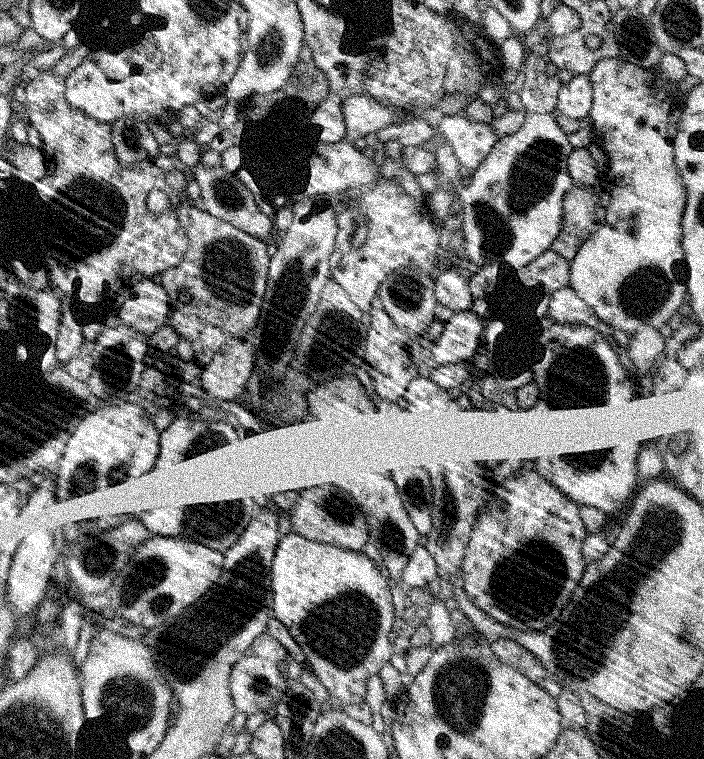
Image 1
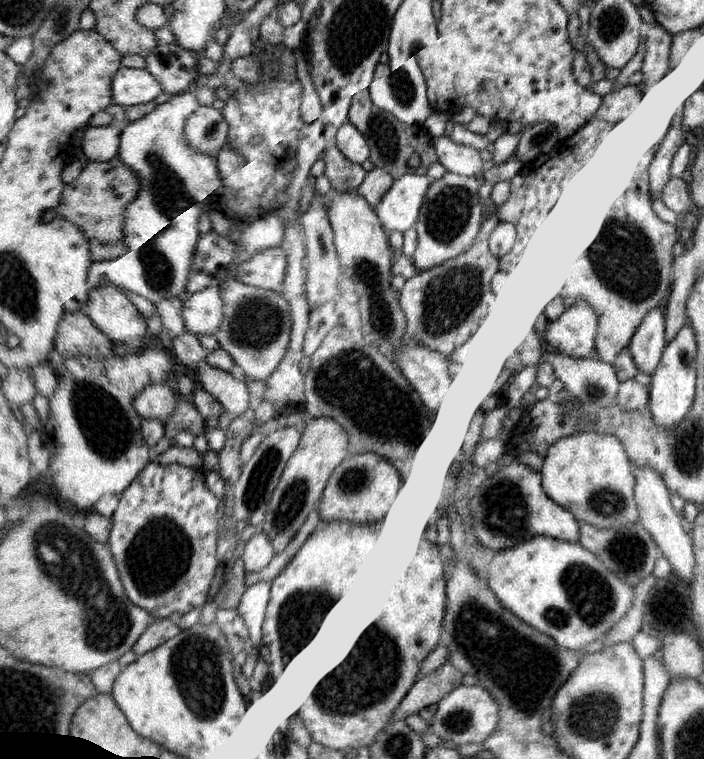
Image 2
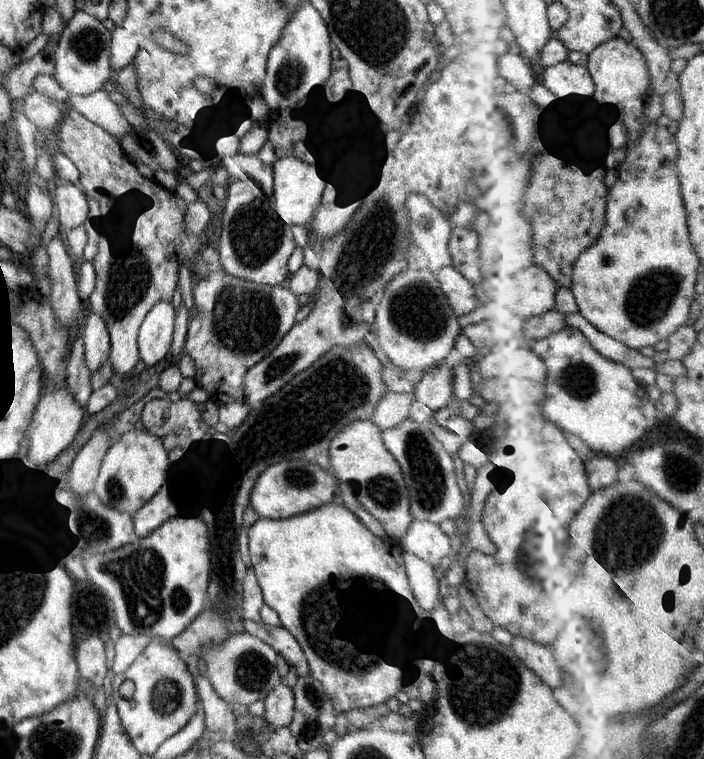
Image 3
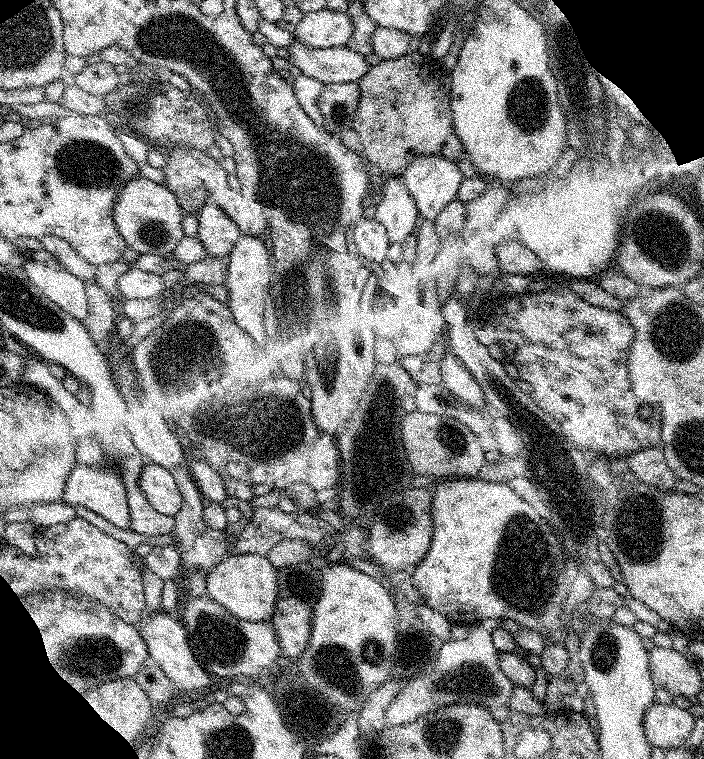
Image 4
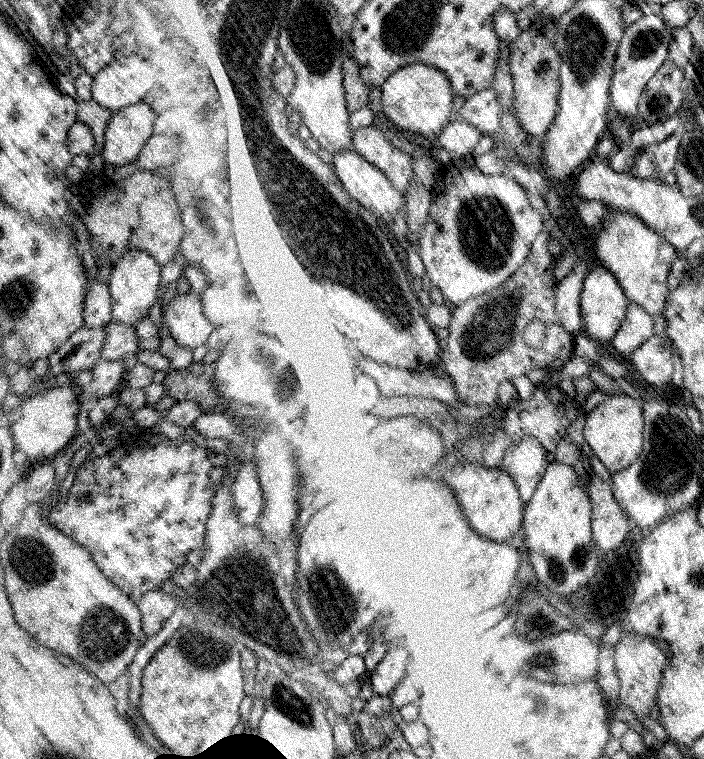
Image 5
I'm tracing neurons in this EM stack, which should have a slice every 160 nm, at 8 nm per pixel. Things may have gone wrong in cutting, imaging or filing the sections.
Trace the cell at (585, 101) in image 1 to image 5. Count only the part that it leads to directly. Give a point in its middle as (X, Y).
(121, 83)

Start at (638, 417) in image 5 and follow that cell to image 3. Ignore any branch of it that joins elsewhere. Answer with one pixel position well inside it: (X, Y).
(133, 468)

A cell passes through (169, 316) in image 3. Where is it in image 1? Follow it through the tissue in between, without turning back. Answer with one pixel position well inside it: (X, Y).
(146, 308)

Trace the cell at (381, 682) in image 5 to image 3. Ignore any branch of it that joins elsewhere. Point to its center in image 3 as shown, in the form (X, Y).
(279, 707)

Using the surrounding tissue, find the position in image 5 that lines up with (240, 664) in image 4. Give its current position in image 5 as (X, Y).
(668, 509)

